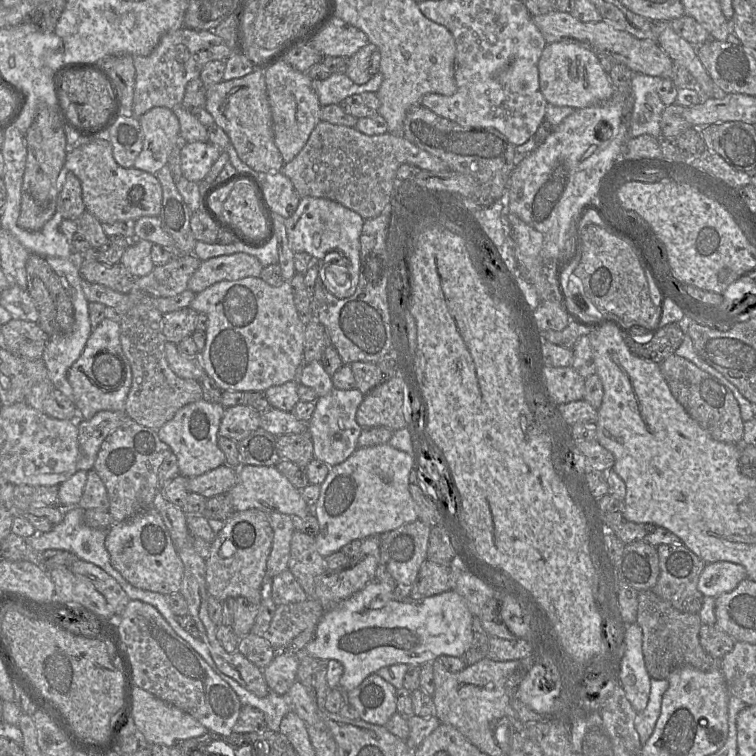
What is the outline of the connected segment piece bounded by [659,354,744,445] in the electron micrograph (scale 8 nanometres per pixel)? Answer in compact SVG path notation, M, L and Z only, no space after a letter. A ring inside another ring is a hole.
M675 354L668 356L659 365L674 398L712 439L728 444L742 444L744 421L737 400L727 387L692 362Z

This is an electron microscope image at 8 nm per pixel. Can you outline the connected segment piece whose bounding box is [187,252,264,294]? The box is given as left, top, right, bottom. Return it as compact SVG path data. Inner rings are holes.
M243 252L213 257L201 261L189 279L187 289L197 294L220 281L259 277L263 268L258 258Z

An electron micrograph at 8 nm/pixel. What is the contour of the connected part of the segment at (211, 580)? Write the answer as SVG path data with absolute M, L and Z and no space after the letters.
M257 509L234 512L216 534L210 545L209 557L205 560L208 595L220 602L230 597L244 597L260 604L264 598L264 578L272 542L269 514Z

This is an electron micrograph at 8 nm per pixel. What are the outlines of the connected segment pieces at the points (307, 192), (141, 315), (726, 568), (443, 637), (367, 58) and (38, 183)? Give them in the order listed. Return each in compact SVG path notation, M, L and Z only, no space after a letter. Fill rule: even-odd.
M321 120L301 151L293 160L284 163L280 171L291 180L300 198L327 198L357 212L363 219L371 219L385 210L395 193L410 184L396 178L397 169L404 163L421 170L450 170L441 159L411 143L403 135L389 132L366 135L355 127Z
M147 295L119 318L120 341L132 369L132 386L125 403L126 414L136 423L158 431L179 409L203 399L200 381L177 376L165 354L166 338L162 332L163 314L154 307L154 297Z
M719 561L705 565L699 581L698 590L709 597L717 597L731 592L744 579L748 578L746 569L729 561Z
M373 580L351 597L331 607L325 607L325 612L315 628L315 635L303 651L322 660L339 661L343 666L343 674L338 688L347 693L385 666L421 666L440 656L464 657L473 640L472 621L473 615L464 598L455 590L423 599L397 599L389 585Z
M375 44L364 46L349 58L345 74L358 85L367 83L380 69L381 54Z
M40 107L25 134L26 166L21 189L21 208L17 224L28 231L38 231L49 221L57 207L61 179L67 172L64 162L69 150L69 137L61 126L54 107Z

